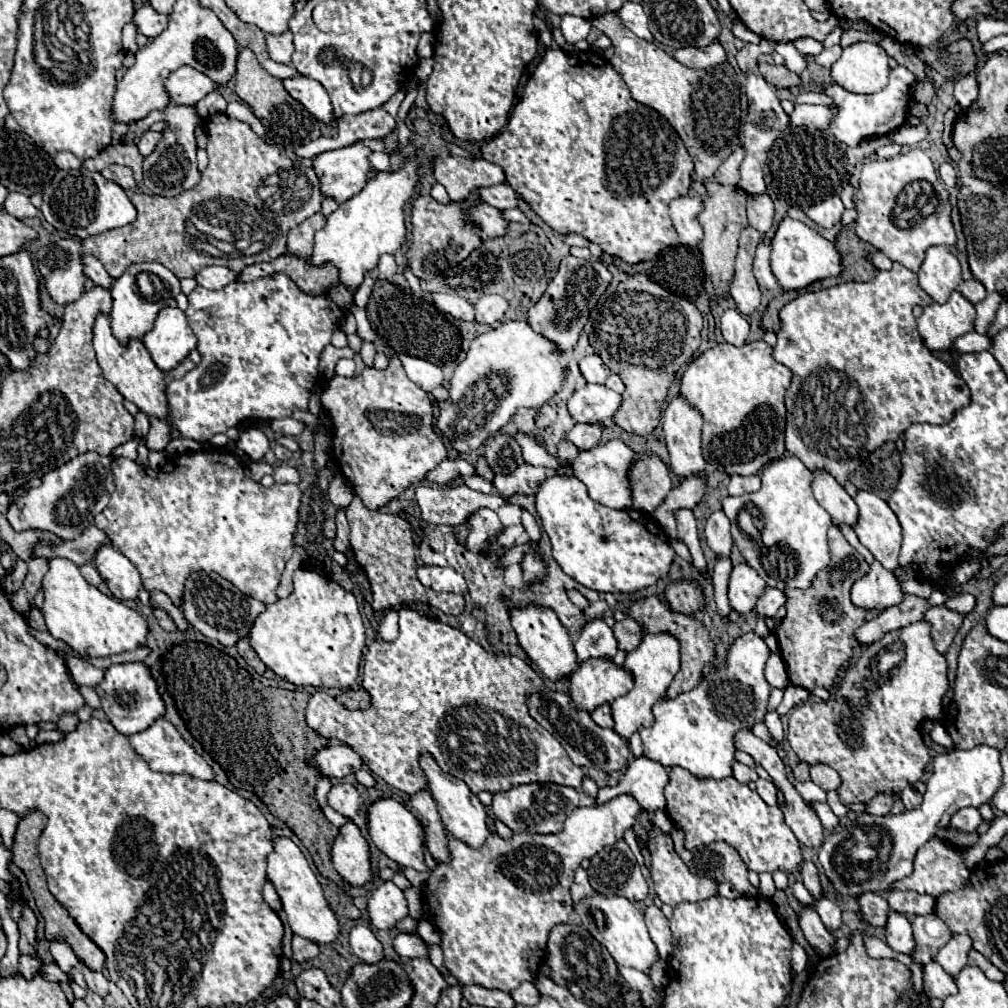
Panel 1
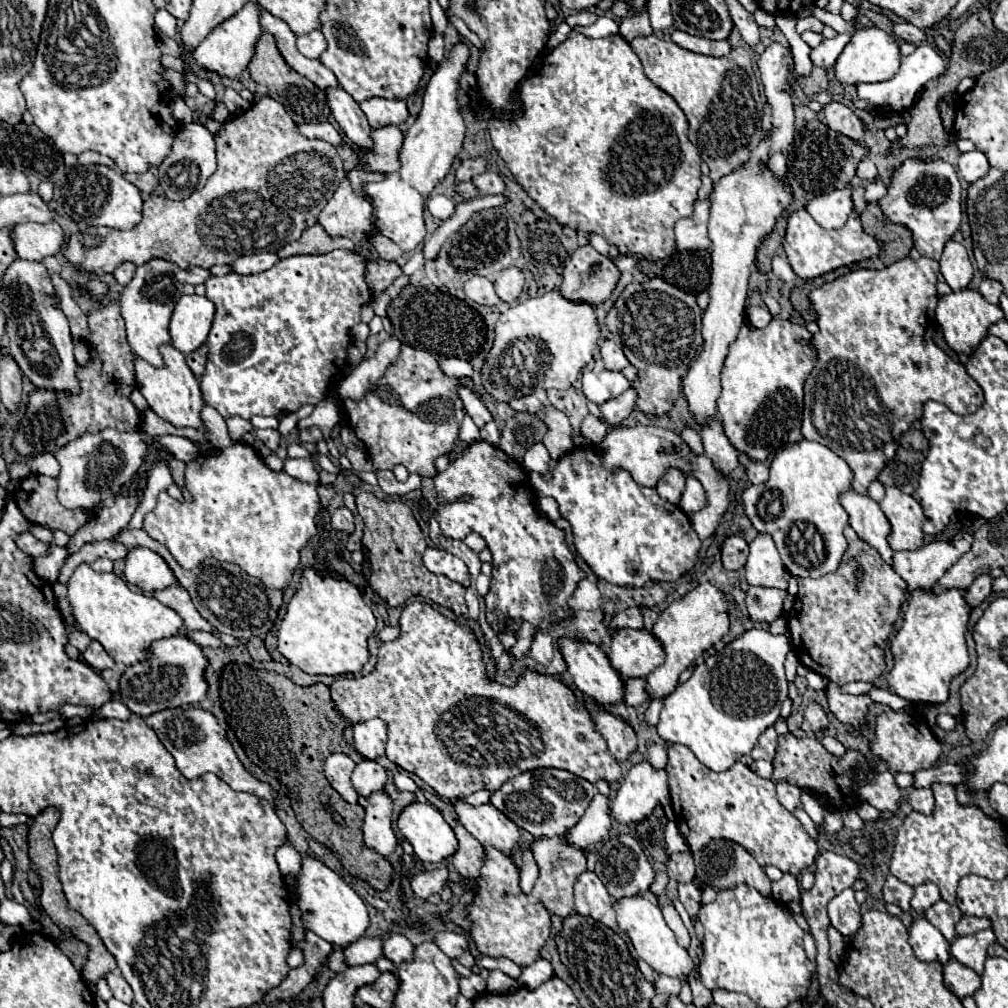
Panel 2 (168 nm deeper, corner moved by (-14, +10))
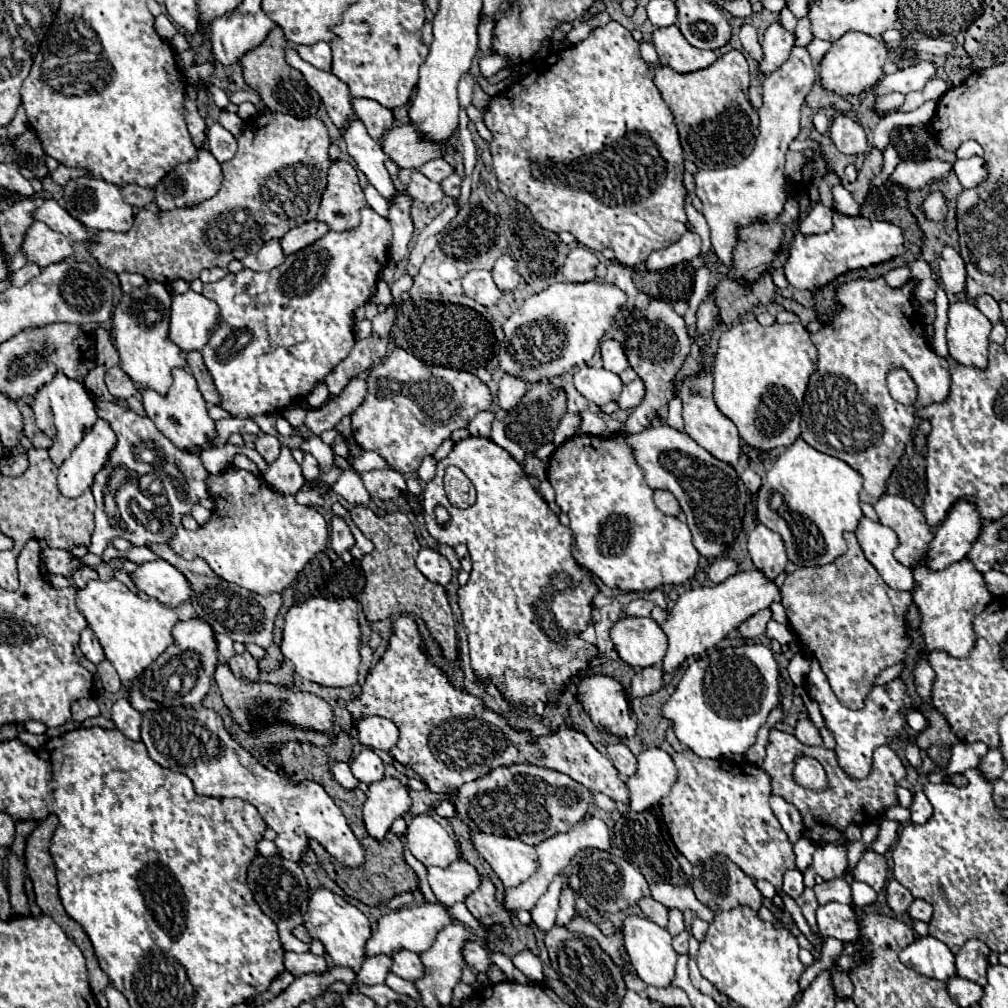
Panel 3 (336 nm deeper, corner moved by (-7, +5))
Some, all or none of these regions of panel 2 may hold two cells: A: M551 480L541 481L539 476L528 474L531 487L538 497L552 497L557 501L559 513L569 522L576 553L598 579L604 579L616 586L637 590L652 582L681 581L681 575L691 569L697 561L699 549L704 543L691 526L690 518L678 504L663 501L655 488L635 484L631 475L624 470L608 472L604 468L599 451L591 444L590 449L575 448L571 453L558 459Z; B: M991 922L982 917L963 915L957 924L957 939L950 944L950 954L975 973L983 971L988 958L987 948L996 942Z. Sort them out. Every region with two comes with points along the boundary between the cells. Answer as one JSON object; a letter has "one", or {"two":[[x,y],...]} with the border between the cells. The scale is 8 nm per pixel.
{"A":"one","B":{"two":[[989,928],[973,932],[957,936]]}}

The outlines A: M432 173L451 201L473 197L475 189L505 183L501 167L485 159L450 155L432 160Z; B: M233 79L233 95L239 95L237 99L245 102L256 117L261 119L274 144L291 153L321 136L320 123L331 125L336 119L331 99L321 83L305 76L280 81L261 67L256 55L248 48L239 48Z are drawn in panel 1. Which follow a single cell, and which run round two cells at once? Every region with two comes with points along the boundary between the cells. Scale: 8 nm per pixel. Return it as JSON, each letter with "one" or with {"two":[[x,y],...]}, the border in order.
{"A":"one","B":{"two":[[282,81],[282,86],[320,122]]}}

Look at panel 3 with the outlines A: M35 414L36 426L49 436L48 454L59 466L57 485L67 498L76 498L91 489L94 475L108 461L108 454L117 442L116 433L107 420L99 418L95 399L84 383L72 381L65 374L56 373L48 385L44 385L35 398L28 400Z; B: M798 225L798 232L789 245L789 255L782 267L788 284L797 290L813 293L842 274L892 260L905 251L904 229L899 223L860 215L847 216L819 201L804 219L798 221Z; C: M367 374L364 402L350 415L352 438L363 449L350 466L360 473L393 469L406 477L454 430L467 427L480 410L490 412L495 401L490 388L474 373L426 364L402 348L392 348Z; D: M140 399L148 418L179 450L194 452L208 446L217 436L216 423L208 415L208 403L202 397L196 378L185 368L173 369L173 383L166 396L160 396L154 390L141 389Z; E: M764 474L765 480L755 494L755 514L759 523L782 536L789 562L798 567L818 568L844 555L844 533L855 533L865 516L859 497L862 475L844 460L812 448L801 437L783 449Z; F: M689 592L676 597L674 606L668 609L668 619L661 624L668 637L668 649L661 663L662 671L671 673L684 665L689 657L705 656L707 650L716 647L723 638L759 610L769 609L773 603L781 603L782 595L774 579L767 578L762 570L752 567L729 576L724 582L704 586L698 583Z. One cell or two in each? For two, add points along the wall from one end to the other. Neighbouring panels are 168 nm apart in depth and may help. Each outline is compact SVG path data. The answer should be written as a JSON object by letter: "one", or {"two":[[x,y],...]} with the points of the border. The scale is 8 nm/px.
{"A":{"two":[[98,417],[85,431],[81,440],[59,467]]},"B":{"two":[[835,211],[832,214],[832,224],[828,231],[811,235],[803,235],[798,232]]},"C":{"two":[[363,451],[375,451],[391,468]]},"D":"one","E":"one","F":"one"}

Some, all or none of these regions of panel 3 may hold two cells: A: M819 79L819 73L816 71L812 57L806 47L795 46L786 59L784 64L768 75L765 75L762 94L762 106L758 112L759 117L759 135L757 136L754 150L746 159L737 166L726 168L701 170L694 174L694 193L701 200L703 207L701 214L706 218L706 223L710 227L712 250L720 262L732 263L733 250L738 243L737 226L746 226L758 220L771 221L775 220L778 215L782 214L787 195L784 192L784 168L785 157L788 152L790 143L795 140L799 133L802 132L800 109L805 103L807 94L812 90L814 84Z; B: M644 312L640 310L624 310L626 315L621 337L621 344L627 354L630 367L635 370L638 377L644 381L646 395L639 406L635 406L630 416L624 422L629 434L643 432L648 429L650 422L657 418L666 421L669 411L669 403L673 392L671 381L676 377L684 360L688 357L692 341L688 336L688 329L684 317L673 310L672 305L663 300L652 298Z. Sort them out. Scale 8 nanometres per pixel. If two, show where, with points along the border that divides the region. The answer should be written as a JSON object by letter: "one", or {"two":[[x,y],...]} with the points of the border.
{"A":"one","B":"one"}

